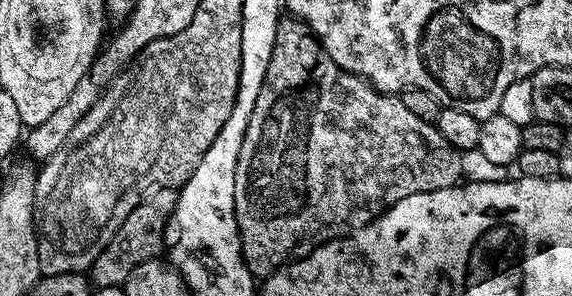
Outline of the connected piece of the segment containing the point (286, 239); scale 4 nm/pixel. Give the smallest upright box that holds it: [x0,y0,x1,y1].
[235,16,462,280]

